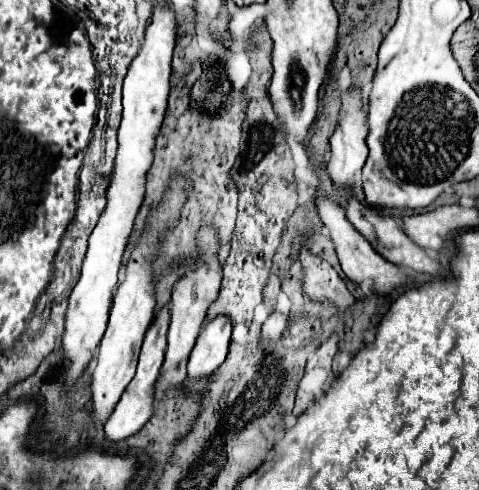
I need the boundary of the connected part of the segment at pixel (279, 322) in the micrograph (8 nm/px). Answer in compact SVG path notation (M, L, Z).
M271 312L271 316L267 318L267 322L263 324L263 330L261 330L261 334L263 334L263 340L265 342L269 342L269 340L277 340L279 336L281 336L281 332L285 330L285 326L287 326L287 318L281 314L281 312Z

